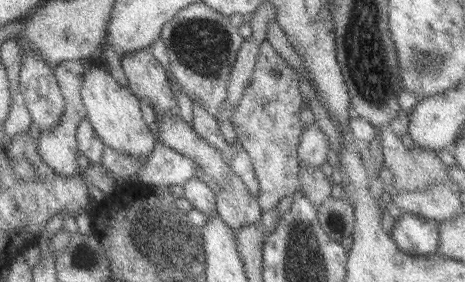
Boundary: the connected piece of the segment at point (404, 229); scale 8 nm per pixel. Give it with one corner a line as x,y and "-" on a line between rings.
396,213
391,234
400,250
424,258
438,251
438,223
412,214

